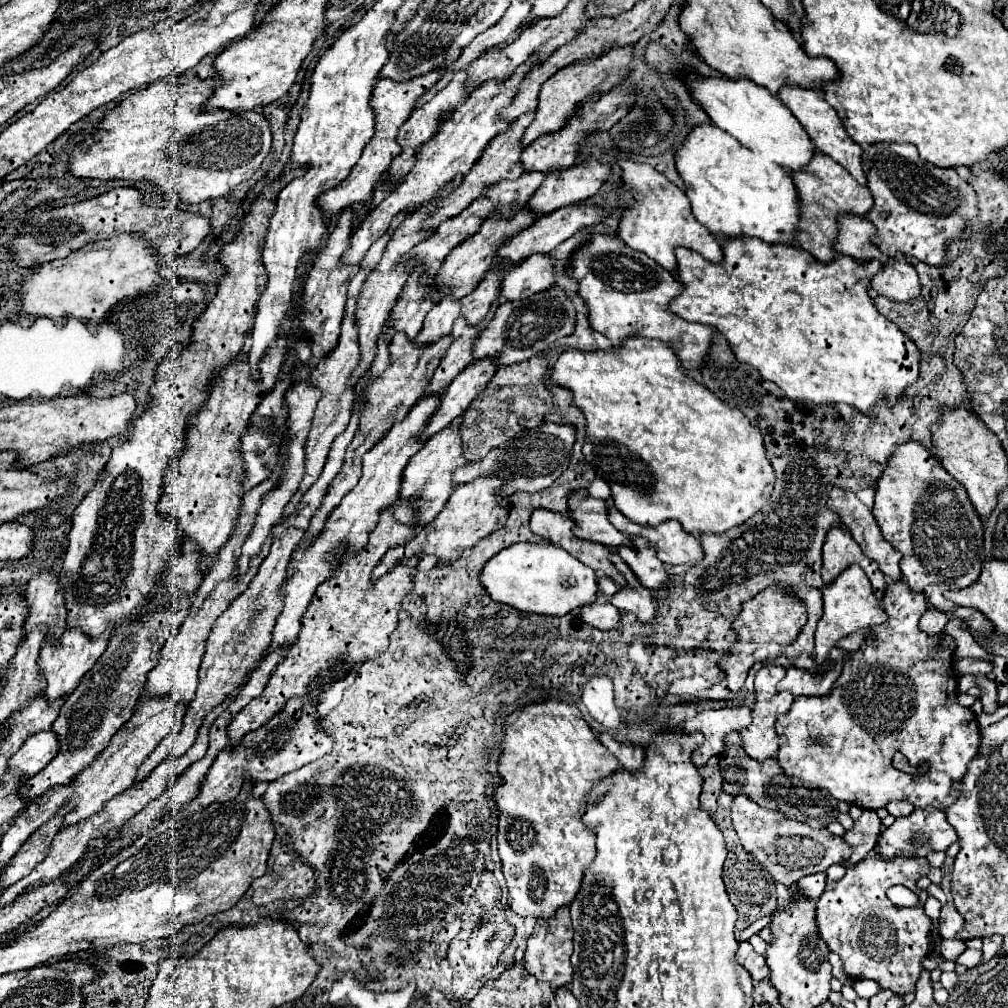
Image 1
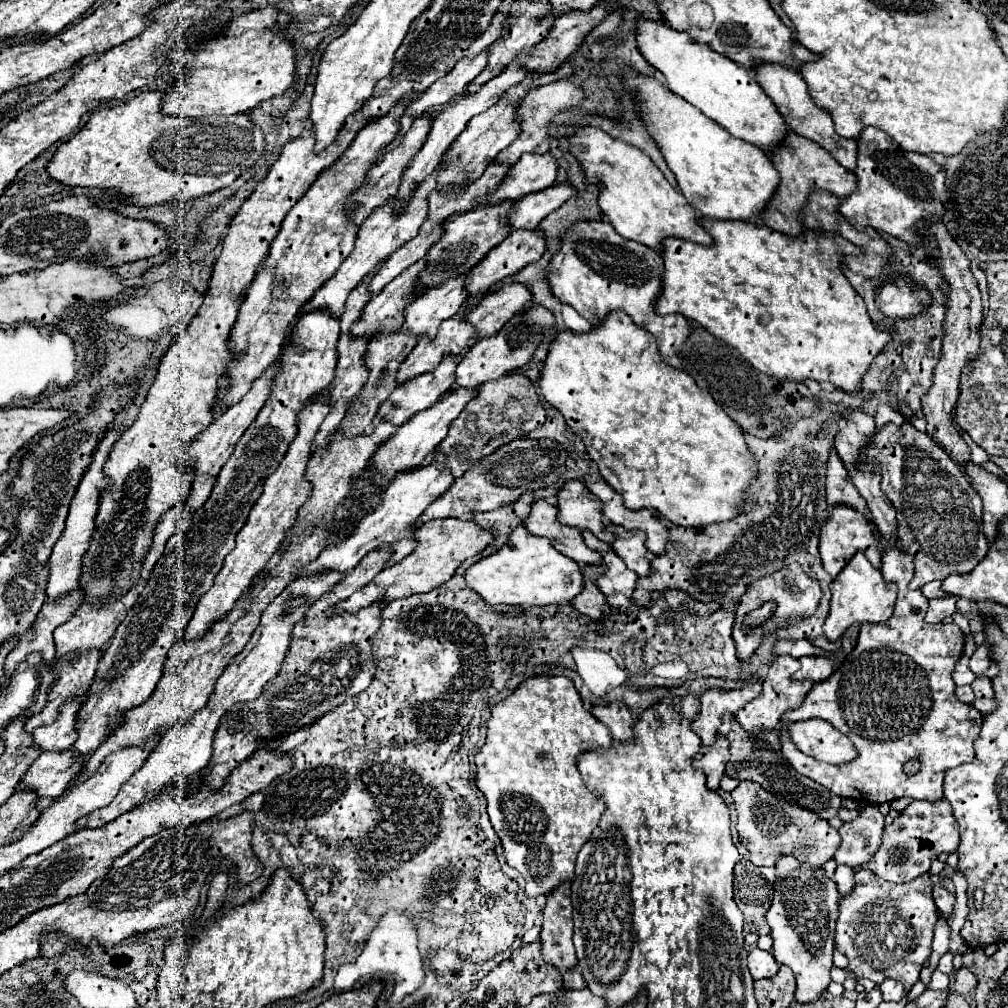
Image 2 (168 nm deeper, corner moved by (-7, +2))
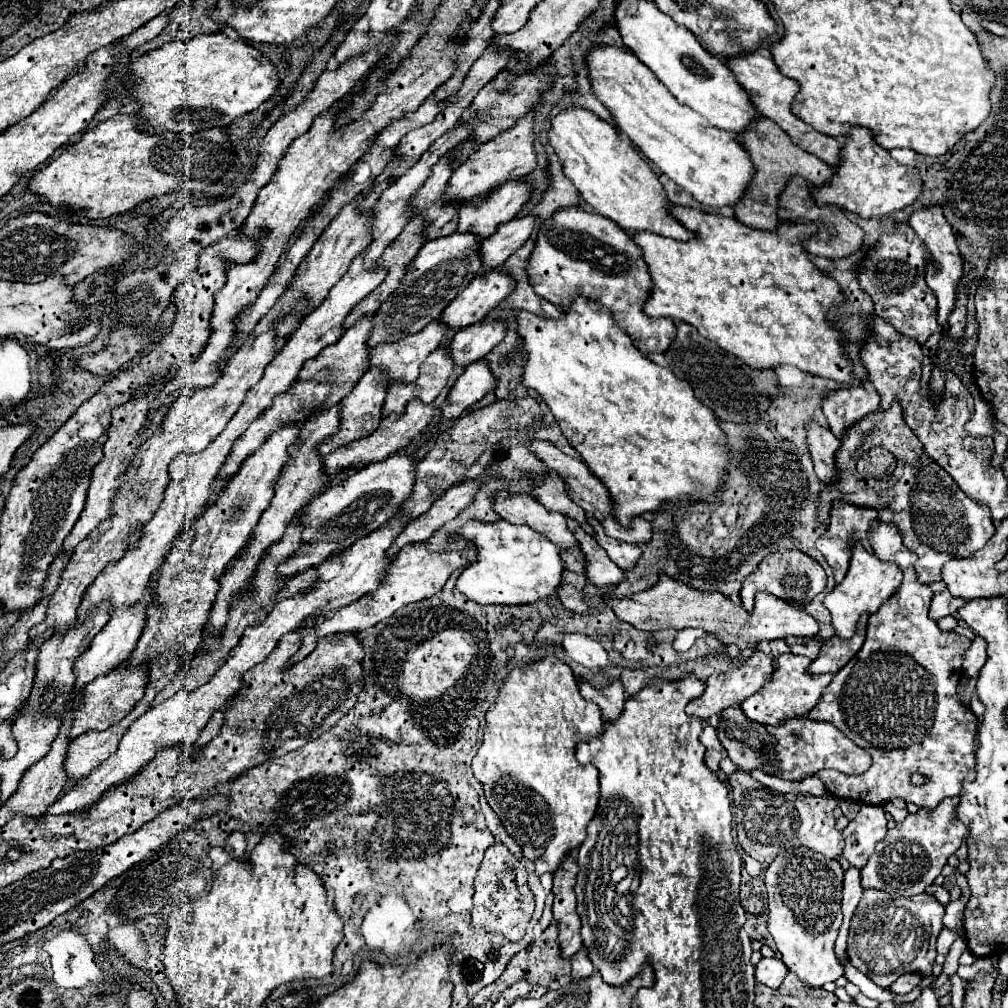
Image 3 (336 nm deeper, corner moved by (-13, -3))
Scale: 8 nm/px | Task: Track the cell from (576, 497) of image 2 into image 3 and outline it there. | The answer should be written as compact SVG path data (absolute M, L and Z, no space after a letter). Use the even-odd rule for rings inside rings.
M545 478L545 482L535 488L535 496L537 496L537 500L539 500L547 510L561 512L561 514L565 514L567 518L577 520L579 524L585 526L585 530L587 530L589 534L593 534L593 528L591 528L589 522L587 522L587 514L569 498L563 480Z

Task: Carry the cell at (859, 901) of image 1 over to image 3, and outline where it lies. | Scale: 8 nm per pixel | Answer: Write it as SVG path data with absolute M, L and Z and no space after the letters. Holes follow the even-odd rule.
M865 890L849 928L849 962L881 988L889 988L907 972L929 976L937 956L935 942L943 928L943 912L945 908L927 892L895 898L883 890Z

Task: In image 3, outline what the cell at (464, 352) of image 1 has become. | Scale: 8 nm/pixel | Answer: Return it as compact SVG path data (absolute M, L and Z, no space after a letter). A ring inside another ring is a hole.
M413 398L411 402L407 402L405 406L405 412L401 414L389 414L381 420L379 428L369 434L367 438L361 438L359 442L351 442L347 446L341 446L339 450L331 452L325 456L325 470L327 470L327 476L333 478L339 470L357 470L357 468L363 468L367 466L369 462L379 462L383 458L387 458L387 454L393 454L395 450L403 450L405 446L411 444L413 438L417 438L425 428L427 424L433 420L433 414L435 414L435 404L425 404L421 402L419 398Z

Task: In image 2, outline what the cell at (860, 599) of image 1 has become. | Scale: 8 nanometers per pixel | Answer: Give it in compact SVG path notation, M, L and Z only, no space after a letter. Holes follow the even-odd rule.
M857 551L855 557L845 565L845 569L837 575L837 579L831 581L831 611L825 619L823 631L829 641L837 641L847 627L855 623L881 623L887 621L893 613L895 607L895 597L897 597L897 585L887 583L881 575L879 569L875 569L865 553Z

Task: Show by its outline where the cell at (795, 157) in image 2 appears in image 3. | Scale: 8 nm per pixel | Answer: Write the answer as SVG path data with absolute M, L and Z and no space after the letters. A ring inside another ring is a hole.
M759 118L743 136L741 136L743 146L747 148L747 152L751 154L751 160L757 168L755 178L751 182L751 188L747 190L743 202L739 202L739 206L735 206L735 218L751 228L759 228L759 230L769 230L775 232L779 226L779 196L781 192L787 188L787 184L791 182L793 176L803 176L809 182L815 182L819 186L831 182L835 168L827 166L827 162L819 160L813 154L807 154L805 150L799 150L799 146L795 146L789 138L789 134L785 134L785 130L781 130L779 126L775 126L775 122L771 122L769 118Z

